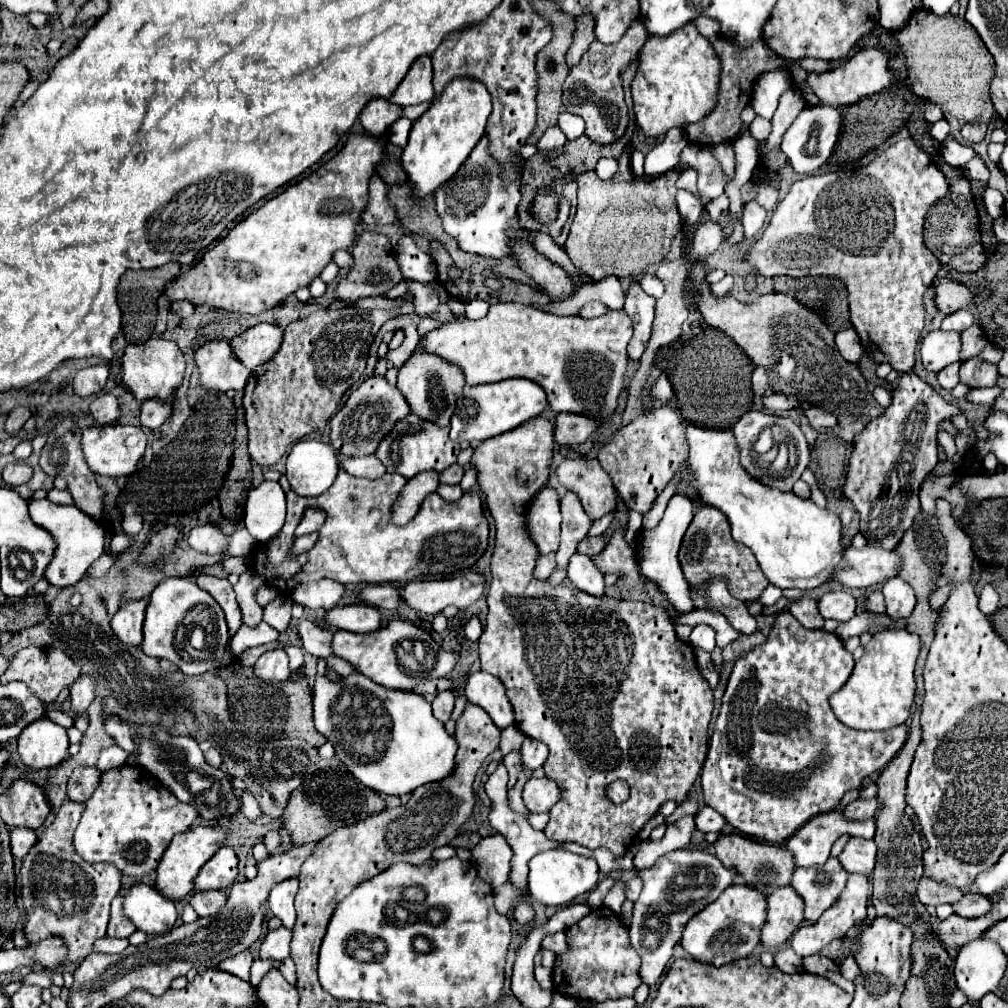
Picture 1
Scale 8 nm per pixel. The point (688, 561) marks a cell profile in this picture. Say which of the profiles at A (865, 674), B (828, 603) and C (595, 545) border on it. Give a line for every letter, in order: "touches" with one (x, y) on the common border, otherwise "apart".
A: apart
B: apart
C: apart

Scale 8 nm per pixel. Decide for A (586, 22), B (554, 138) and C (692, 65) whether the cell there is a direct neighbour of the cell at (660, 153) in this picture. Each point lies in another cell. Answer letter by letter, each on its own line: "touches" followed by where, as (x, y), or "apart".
A: apart
B: apart
C: touches (673, 127)

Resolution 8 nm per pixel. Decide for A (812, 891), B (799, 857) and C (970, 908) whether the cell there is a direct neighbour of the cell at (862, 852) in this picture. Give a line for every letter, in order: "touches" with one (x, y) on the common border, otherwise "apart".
A: touches (842, 865)
B: touches (861, 837)
C: apart

